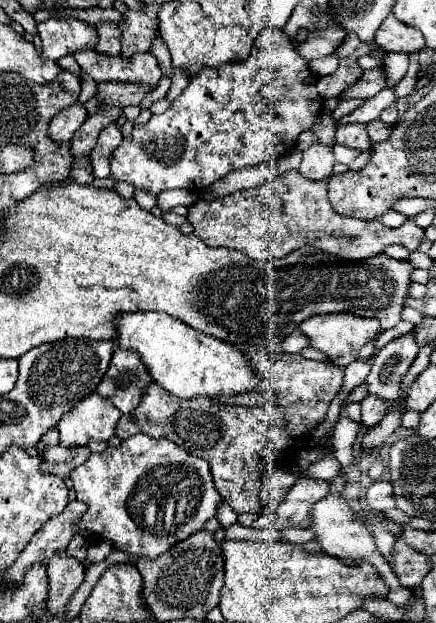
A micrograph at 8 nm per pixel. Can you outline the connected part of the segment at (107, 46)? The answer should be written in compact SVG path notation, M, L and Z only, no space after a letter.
M116 23L98 25L98 43L94 51L102 55L120 55L120 31Z

